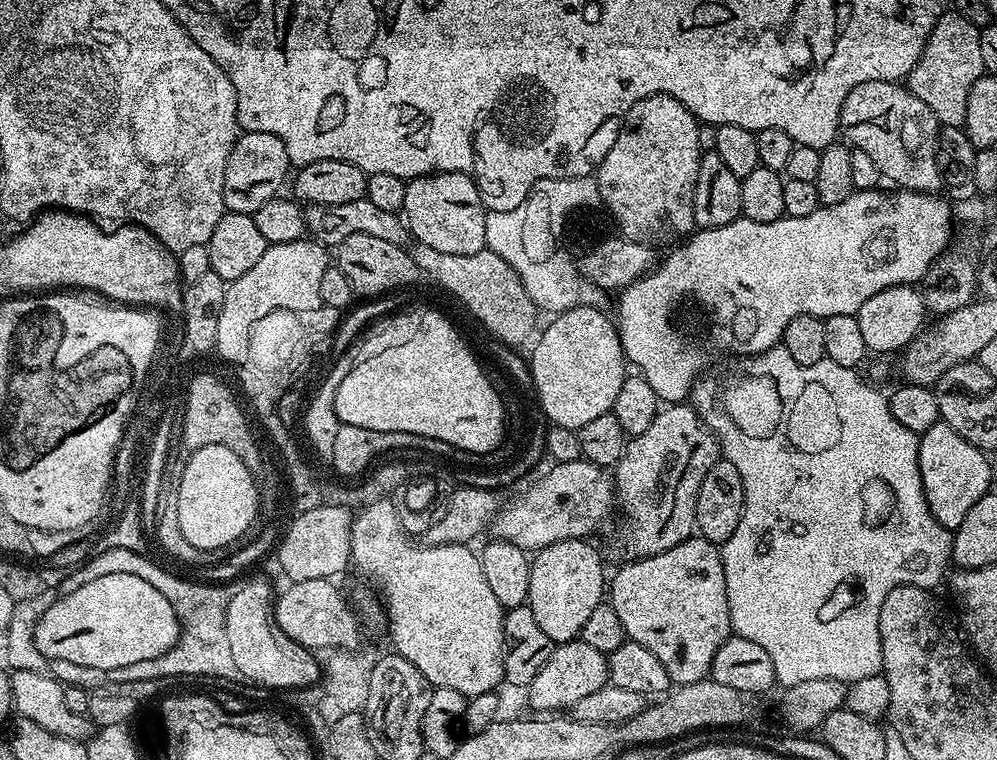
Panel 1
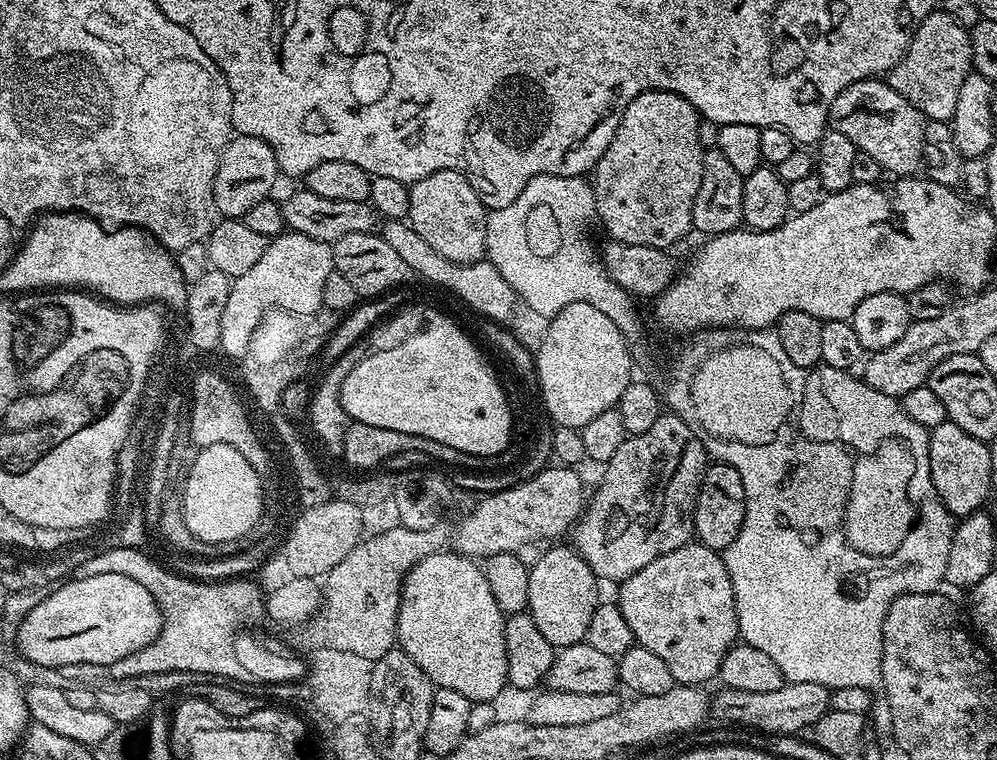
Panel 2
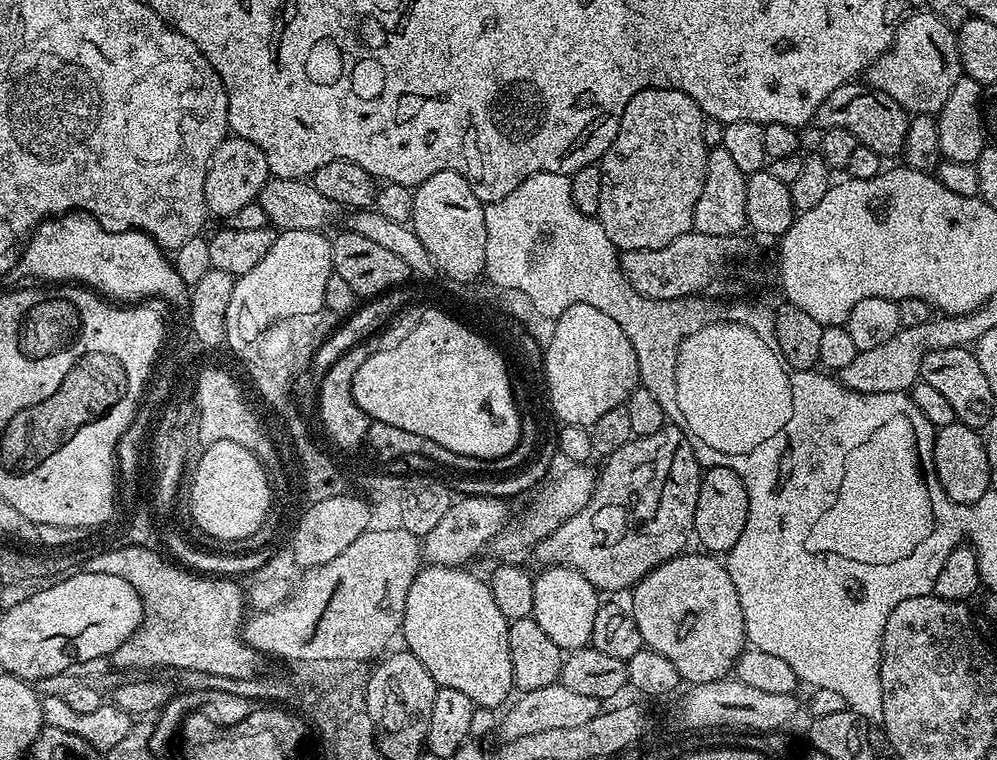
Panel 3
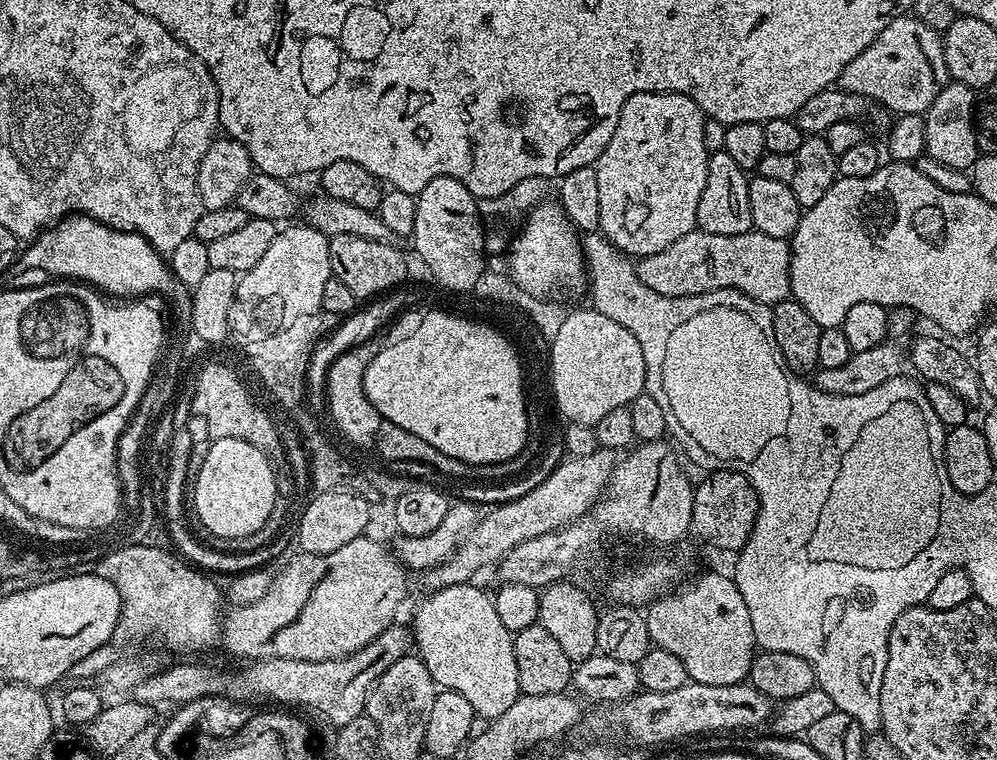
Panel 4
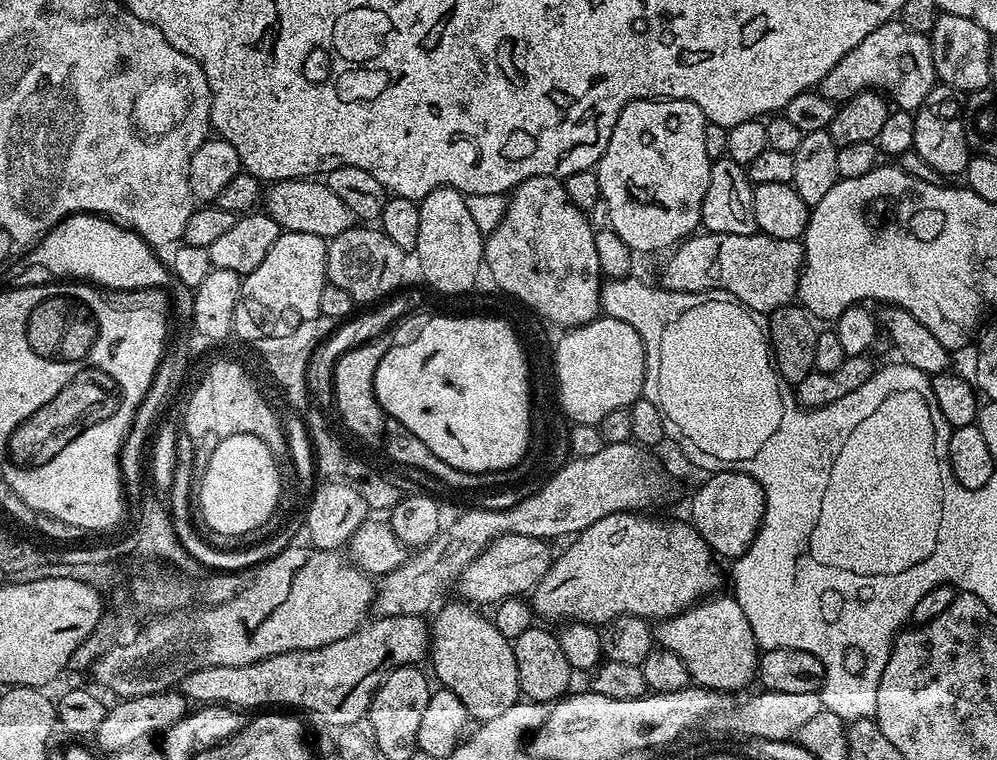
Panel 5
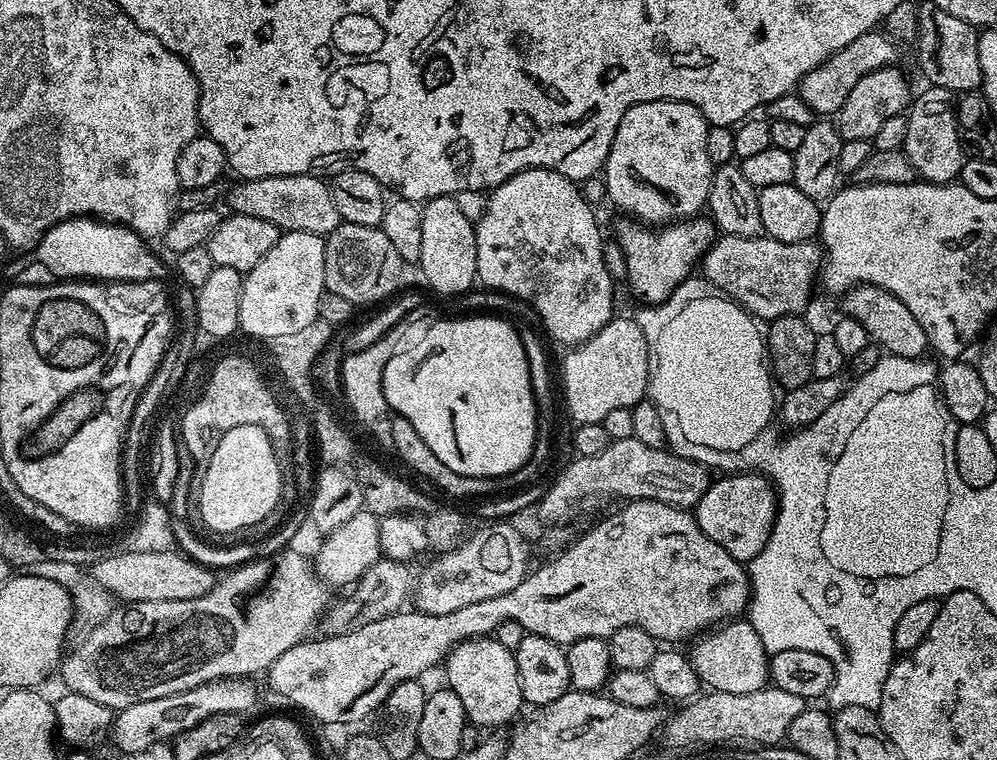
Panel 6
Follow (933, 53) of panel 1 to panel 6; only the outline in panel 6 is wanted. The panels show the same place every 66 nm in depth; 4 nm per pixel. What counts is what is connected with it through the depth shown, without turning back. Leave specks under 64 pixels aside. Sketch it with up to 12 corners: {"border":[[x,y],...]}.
{"border":[[862,34],[801,78],[817,117],[835,117],[854,82],[897,63],[897,41]]}

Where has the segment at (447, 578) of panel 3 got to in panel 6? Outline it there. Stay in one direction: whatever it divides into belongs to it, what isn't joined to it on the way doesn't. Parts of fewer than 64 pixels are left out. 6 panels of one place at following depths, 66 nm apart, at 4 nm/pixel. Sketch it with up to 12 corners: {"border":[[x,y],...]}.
{"border":[[492,636],[448,653],[469,725],[511,725],[524,699],[513,649]]}

